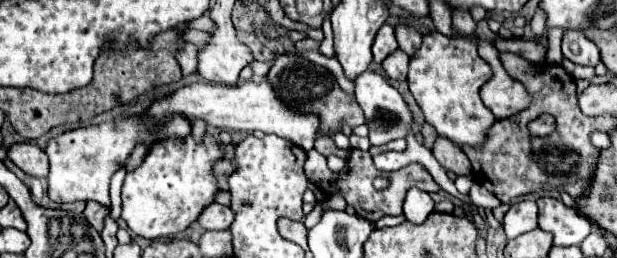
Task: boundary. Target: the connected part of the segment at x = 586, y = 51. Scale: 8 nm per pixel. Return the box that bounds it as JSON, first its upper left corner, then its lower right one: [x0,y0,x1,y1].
[563,32,601,66]

